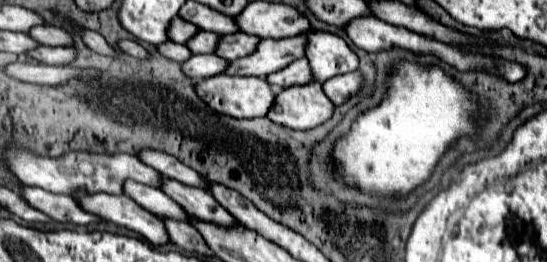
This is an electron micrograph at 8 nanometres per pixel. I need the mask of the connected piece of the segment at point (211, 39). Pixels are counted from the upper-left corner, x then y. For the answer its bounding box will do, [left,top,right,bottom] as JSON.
[186,31,218,55]

